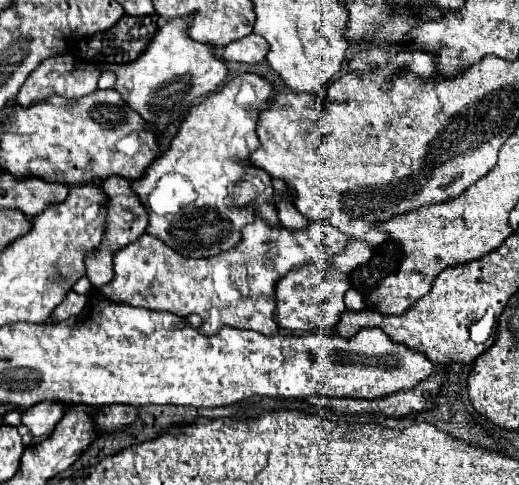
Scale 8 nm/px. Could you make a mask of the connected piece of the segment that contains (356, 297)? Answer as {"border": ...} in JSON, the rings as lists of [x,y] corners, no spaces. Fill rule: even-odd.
{"border":[[[348,289],[344,301],[346,301],[346,309],[350,309],[350,311],[362,311],[362,309],[366,309],[364,297],[356,289]]]}

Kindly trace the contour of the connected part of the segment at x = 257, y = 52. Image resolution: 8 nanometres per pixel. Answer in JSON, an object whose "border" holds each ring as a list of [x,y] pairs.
{"border":[[[252,33],[248,37],[242,37],[242,39],[232,41],[230,45],[226,45],[222,57],[226,61],[234,59],[234,61],[242,61],[242,63],[258,63],[266,57],[266,53],[268,53],[266,41]]]}

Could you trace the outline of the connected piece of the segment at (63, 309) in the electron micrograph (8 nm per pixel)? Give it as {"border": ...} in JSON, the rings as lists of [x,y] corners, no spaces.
{"border":[[[70,291],[66,295],[66,299],[54,309],[52,321],[58,323],[58,321],[64,321],[68,317],[74,317],[74,315],[78,315],[84,309],[84,305],[86,305],[86,295],[78,295],[78,293]]]}

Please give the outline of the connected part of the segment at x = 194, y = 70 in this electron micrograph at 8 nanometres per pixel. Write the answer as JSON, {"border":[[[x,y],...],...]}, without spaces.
{"border":[[[174,17],[166,21],[154,35],[154,41],[150,41],[150,49],[130,65],[100,65],[102,71],[116,73],[116,89],[122,93],[122,99],[130,103],[148,125],[164,129],[170,123],[168,115],[182,115],[186,105],[190,107],[196,99],[214,93],[228,75],[224,59],[216,57],[216,45],[194,41],[188,35],[190,21],[192,17]]]}

